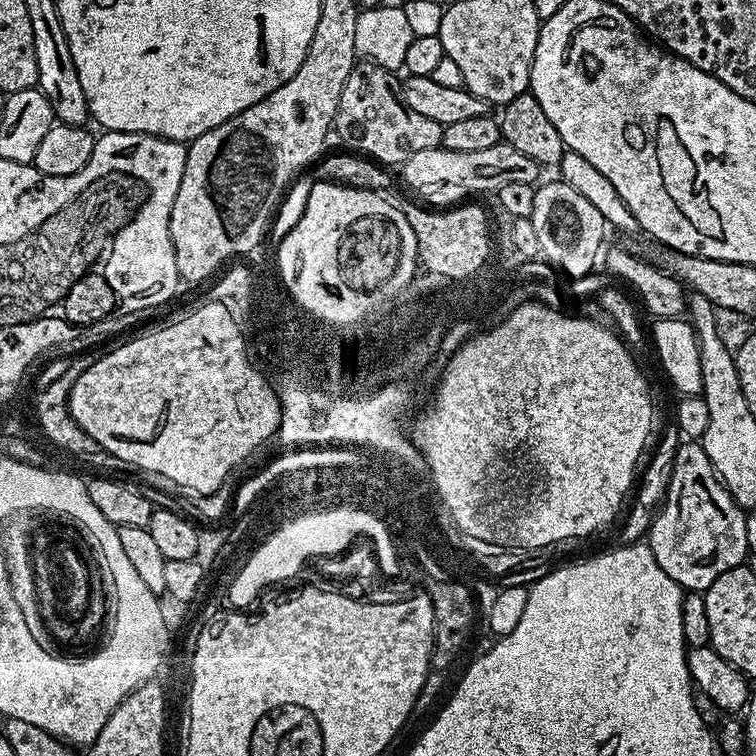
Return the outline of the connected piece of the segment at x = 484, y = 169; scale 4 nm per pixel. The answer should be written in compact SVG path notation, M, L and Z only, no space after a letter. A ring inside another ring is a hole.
M502 142L498 146L490 146L490 150L467 154L441 147L434 150L418 150L418 154L410 154L410 158L404 161L402 171L404 180L408 183L407 191L417 192L412 194L419 197L425 205L456 206L475 197L472 196L475 192L499 193L500 188L506 186L506 182L535 185L541 179L539 176L542 168L534 162L534 158L526 158L526 154Z

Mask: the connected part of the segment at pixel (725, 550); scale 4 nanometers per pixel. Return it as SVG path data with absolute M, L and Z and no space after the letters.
M684 442L677 447L676 457L672 459L672 474L668 478L668 491L652 518L652 527L646 533L646 543L654 558L658 558L658 566L662 566L662 570L666 570L674 582L678 582L685 590L698 593L703 593L714 582L714 578L726 574L726 570L739 568L745 563L744 556L749 555L745 509L736 505L720 481L710 458L706 458L703 443Z

